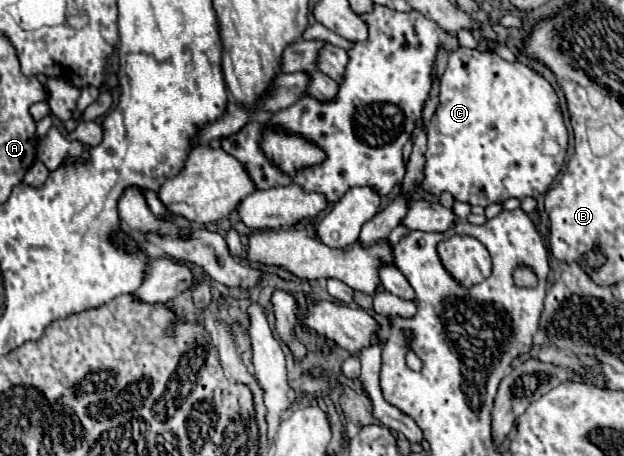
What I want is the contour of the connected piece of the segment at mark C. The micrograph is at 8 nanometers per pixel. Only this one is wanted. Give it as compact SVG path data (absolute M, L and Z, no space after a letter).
M455 48L449 54L449 64L447 70L441 78L441 88L439 88L439 106L437 112L431 118L431 124L427 128L427 152L425 152L425 166L423 166L423 180L419 182L419 186L433 196L439 196L441 192L451 192L453 198L457 202L467 202L471 206L489 206L489 204L503 204L509 198L539 198L541 194L547 192L547 188L551 186L551 182L557 178L563 162L565 162L565 152L567 152L567 128L563 122L563 114L559 108L559 98L555 94L555 90L551 88L551 84L539 76L537 72L533 72L527 64L523 62L507 62L501 56L497 56L495 52L479 52L479 50L471 50L471 48Z

